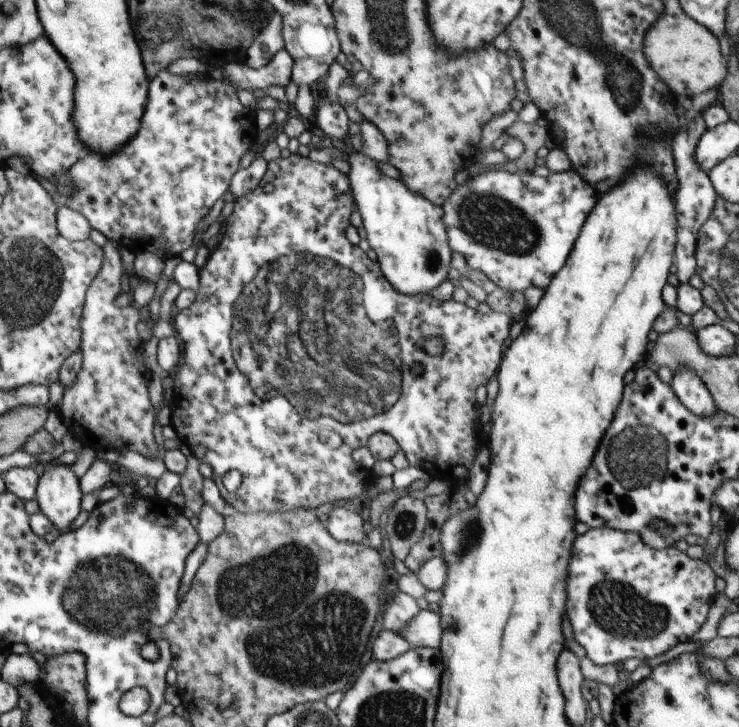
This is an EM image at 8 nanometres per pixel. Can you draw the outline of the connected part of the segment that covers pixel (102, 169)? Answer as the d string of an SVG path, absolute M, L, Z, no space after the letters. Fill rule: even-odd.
M165 68L154 79L150 80L147 100L148 106L146 106L141 117L140 129L126 145L112 153L90 151L84 159L81 159L70 169L68 174L75 181L76 193L74 197L66 200L65 205L82 214L88 220L92 229L102 233L108 241L117 242L120 249L130 250L134 255L140 252L150 252L165 261L179 257L184 250L197 242L196 230L198 225L208 216L215 202L223 198L224 194L229 190L231 179L241 167L240 160L250 151L250 146L258 140L260 135L258 134L258 128L256 128L257 116L255 112L244 108L240 103L236 90L218 76L212 74L175 76Z

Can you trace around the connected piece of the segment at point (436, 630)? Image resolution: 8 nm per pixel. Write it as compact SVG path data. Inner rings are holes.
M429 609L421 612L403 629L400 634L412 647L439 649L443 634L438 613Z

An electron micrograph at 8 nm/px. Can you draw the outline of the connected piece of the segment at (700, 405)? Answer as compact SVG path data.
M681 369L673 376L671 388L680 403L684 404L692 415L699 418L711 418L717 414L718 408L712 394L693 371Z

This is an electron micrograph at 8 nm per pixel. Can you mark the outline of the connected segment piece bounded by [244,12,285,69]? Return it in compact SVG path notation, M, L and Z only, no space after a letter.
M276 12L259 31L253 44L246 52L244 63L252 69L263 68L281 50L285 43L282 35L283 19Z

